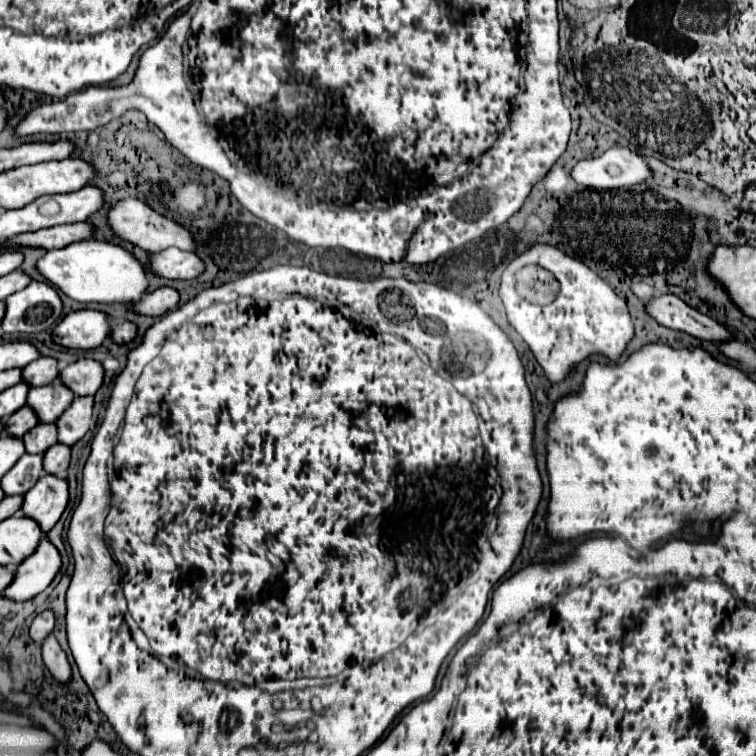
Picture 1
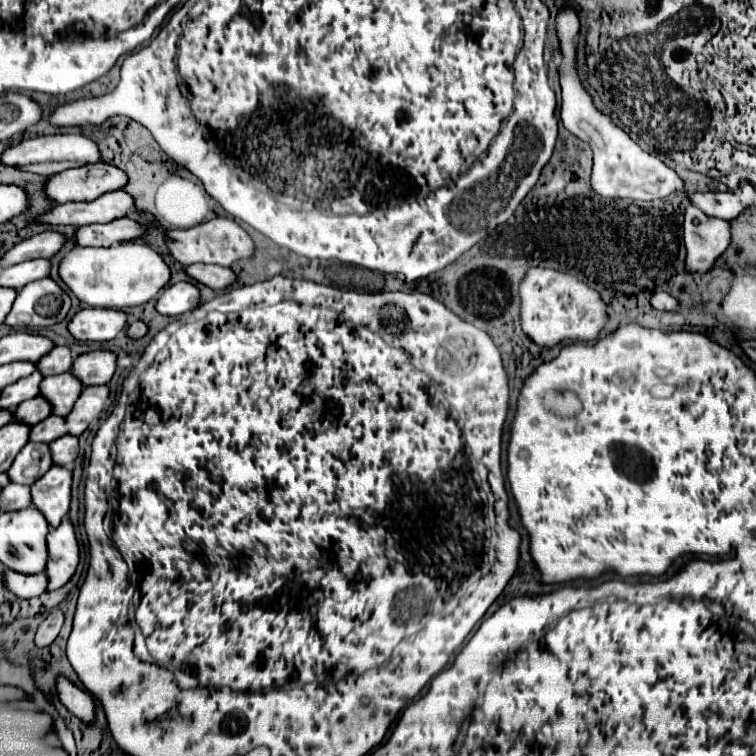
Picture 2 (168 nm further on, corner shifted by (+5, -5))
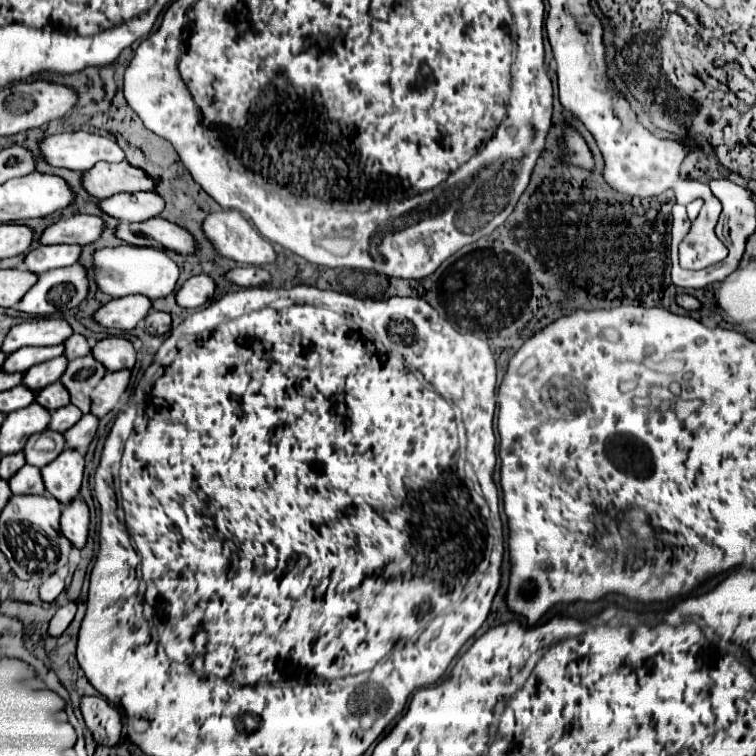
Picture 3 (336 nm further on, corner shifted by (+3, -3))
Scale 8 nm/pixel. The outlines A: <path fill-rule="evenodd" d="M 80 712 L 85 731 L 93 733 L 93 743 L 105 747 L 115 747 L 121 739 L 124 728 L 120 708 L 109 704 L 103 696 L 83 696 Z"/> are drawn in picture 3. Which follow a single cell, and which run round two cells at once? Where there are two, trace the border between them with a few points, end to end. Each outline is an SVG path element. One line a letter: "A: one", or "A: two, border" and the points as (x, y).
A: one

